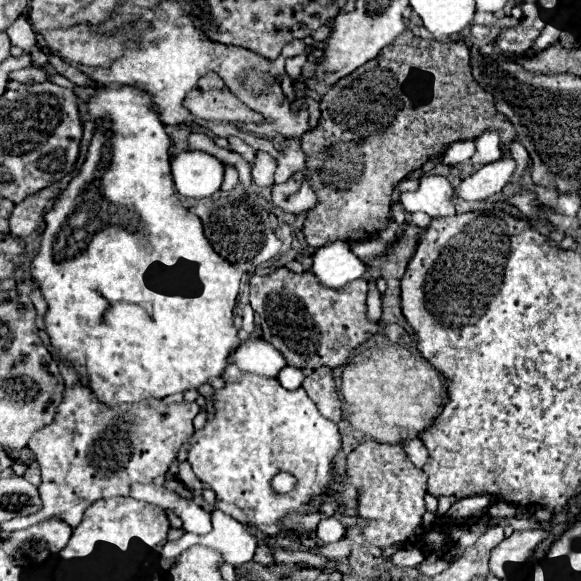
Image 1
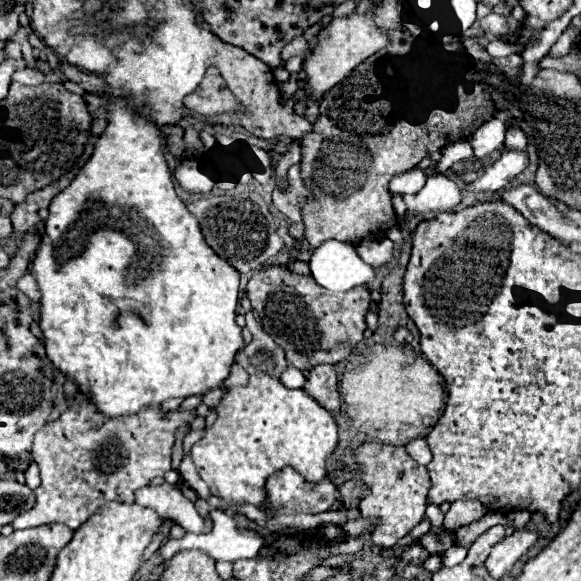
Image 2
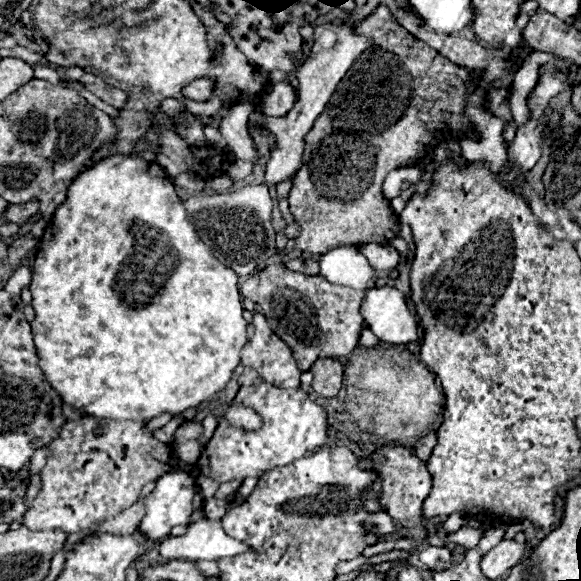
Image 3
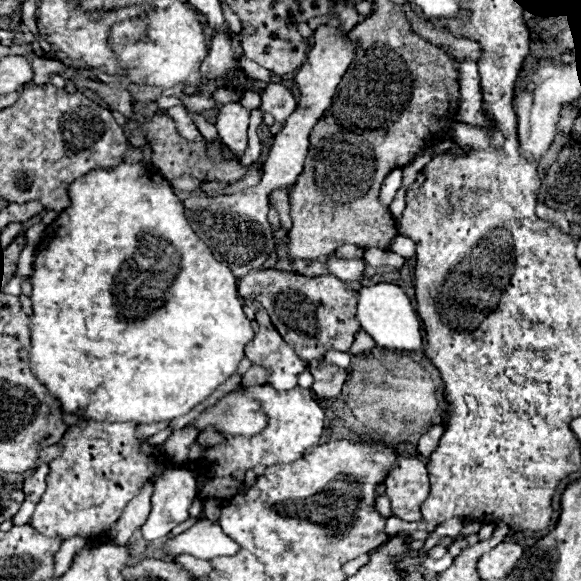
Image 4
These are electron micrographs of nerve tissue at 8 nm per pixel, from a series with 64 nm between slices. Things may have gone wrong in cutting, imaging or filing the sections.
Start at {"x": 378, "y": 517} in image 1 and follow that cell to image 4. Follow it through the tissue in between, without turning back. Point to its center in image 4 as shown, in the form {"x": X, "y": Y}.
{"x": 407, "y": 485}

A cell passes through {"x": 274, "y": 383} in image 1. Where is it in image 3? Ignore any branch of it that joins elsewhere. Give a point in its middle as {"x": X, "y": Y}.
{"x": 294, "y": 427}

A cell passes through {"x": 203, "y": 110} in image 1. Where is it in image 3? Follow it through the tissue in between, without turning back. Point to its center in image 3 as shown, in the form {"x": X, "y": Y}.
{"x": 201, "y": 90}

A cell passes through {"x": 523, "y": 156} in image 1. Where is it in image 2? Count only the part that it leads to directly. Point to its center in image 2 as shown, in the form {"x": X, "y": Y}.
{"x": 515, "y": 137}

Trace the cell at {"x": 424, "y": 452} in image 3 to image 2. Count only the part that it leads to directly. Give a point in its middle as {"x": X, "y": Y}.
{"x": 419, "y": 450}

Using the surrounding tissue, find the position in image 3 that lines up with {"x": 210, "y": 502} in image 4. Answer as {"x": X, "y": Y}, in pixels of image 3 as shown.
{"x": 210, "y": 502}

